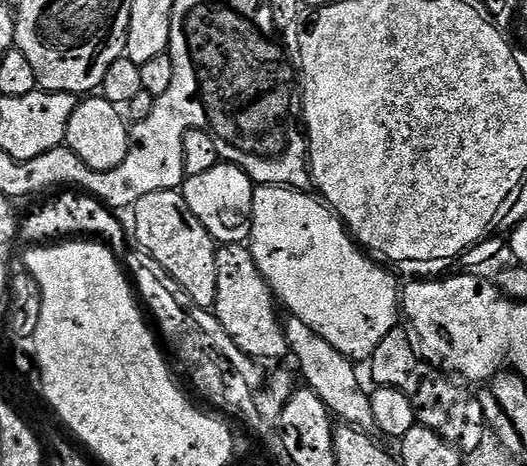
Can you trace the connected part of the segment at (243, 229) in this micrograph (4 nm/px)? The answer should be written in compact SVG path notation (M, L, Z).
M221 161L212 171L187 177L181 186L183 198L190 210L214 240L221 245L244 244L252 233L252 199L255 184L243 169L231 162Z

